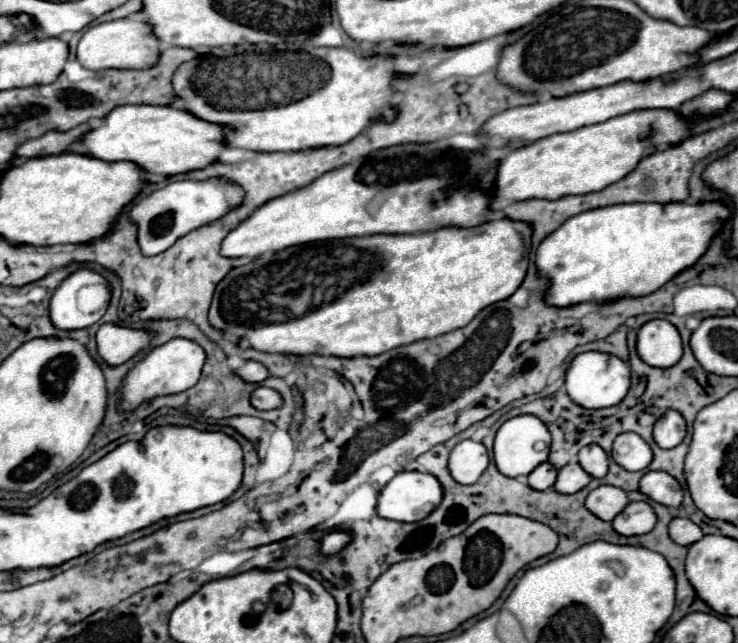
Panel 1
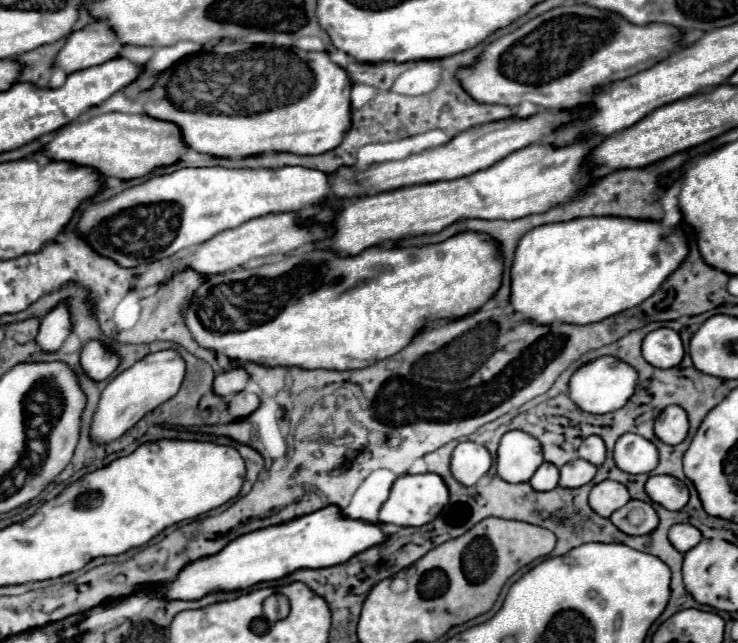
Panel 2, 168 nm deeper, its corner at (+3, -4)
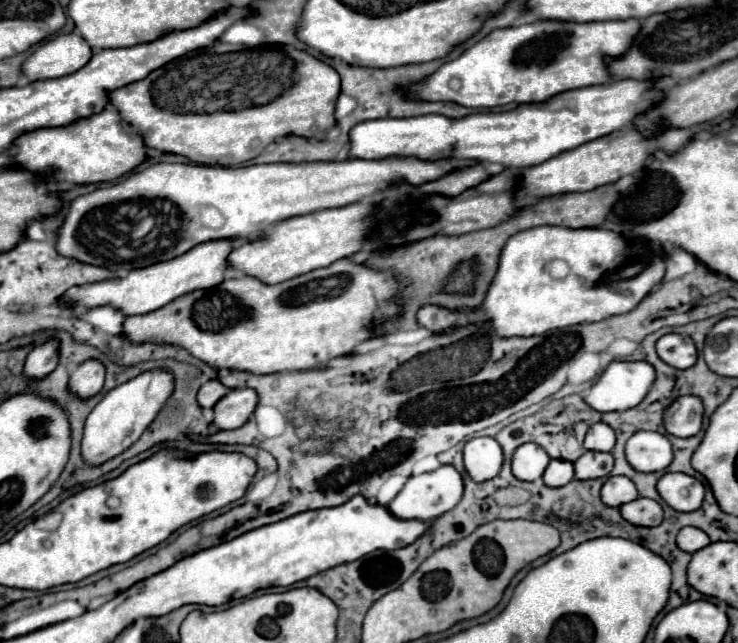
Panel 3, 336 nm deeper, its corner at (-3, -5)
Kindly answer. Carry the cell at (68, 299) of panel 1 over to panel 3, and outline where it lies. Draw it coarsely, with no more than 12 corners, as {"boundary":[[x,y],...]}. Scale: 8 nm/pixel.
{"boundary":[[58,339],[36,345],[24,365],[28,377],[44,377],[58,365]]}

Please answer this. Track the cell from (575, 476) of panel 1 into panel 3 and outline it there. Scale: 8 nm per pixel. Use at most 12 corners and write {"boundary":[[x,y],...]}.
{"boundary":[[586,451],[574,461],[580,481],[608,477],[612,453]]}

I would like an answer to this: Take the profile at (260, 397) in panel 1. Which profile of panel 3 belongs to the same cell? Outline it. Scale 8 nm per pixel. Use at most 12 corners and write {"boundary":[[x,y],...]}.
{"boundary":[[232,389],[214,405],[218,429],[238,429],[254,413],[258,393]]}

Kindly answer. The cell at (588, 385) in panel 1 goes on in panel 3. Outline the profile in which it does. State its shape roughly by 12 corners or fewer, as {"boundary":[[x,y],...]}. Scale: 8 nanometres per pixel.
{"boundary":[[612,361],[584,401],[600,413],[636,407],[650,363]]}

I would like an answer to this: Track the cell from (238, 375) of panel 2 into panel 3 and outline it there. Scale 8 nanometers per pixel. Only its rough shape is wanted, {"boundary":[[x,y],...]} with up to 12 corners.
{"boundary":[[218,379],[208,381],[198,391],[204,409],[214,407],[230,389]]}

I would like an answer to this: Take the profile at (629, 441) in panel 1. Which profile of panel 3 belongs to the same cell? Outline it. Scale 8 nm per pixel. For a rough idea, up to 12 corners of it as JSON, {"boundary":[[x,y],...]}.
{"boundary":[[638,431],[626,459],[642,473],[664,471],[672,445],[660,433]]}

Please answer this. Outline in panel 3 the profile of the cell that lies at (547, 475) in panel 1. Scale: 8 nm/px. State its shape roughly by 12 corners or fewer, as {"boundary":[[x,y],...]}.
{"boundary":[[552,459],[542,475],[546,487],[574,479],[572,463]]}

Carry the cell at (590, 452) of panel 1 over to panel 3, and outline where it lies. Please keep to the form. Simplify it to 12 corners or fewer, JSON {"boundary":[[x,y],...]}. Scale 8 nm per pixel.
{"boundary":[[594,423],[584,439],[588,451],[608,453],[614,431]]}

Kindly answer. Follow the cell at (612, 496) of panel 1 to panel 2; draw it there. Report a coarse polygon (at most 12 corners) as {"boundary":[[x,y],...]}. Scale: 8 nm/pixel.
{"boundary":[[614,480],[596,484],[590,506],[608,518],[630,500],[628,488]]}

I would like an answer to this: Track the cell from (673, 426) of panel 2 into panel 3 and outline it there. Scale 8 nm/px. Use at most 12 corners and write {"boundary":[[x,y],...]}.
{"boundary":[[678,397],[664,411],[674,437],[692,437],[702,427],[702,401]]}

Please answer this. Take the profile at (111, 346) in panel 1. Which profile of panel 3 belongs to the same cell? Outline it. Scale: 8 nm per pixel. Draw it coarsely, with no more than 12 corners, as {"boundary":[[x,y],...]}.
{"boundary":[[98,359],[80,363],[70,389],[82,399],[102,389],[106,367]]}

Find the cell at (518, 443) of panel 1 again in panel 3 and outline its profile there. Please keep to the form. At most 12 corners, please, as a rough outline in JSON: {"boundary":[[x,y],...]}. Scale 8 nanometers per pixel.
{"boundary":[[536,443],[514,451],[512,475],[536,481],[550,457]]}

